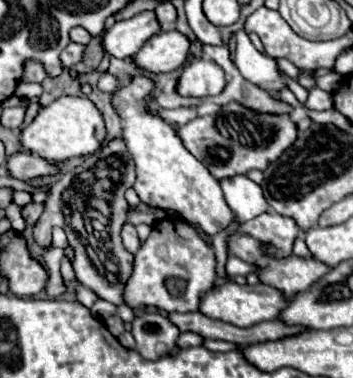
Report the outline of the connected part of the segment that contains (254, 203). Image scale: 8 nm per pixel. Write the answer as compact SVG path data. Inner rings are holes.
M231 176L229 180L221 180L221 190L225 194L227 206L235 214L235 222L221 232L234 232L239 222L251 220L269 210L261 186L247 176Z

